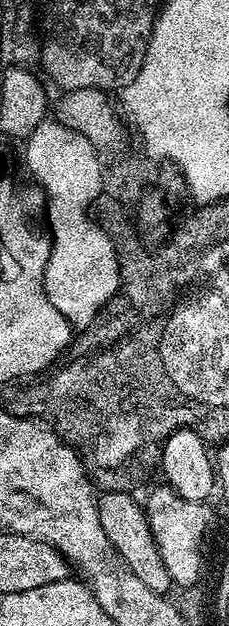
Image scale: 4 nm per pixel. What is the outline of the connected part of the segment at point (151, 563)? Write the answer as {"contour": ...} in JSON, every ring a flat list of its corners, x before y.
{"contour":[[103,492,98,497,98,514,100,527,104,527,104,535,108,535,122,564,130,568,132,575,136,575,136,579,140,579,144,587,152,587,152,591,163,595,169,594,172,582,168,575,168,567,164,567,164,559,160,559,160,551,154,542,154,536,146,518,146,510,140,501,130,493]]}

